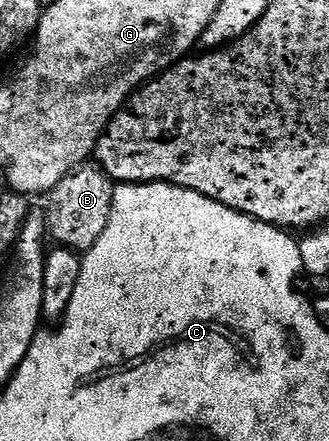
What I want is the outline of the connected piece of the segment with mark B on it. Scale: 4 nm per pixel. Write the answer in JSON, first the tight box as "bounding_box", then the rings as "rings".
{"bounding_box":[44,163,116,255],"rings":[[[97,163],[79,165],[72,170],[48,194],[50,202],[44,208],[44,216],[49,236],[55,237],[59,246],[72,249],[79,255],[85,254],[96,243],[96,239],[104,235],[104,227],[108,227],[115,188],[116,182]]]}

